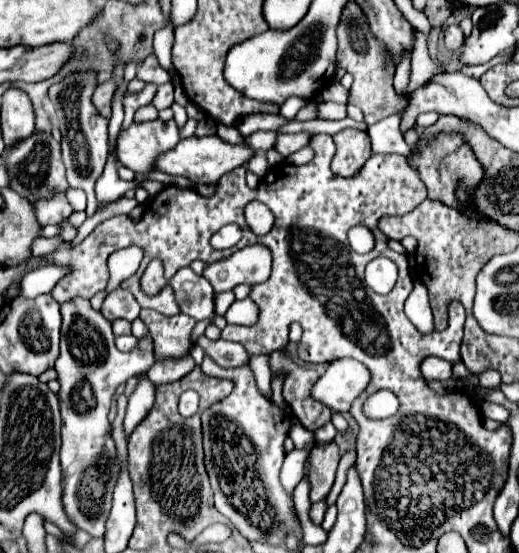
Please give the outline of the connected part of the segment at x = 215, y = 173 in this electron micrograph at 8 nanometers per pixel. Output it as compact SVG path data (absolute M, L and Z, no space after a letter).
M191 136L181 140L173 148L173 152L167 152L165 156L161 156L161 160L157 160L157 170L173 174L173 176L185 176L193 184L215 184L219 182L221 176L229 174L233 168L245 166L253 156L255 152L251 148L227 144L219 136L203 136L203 138Z

